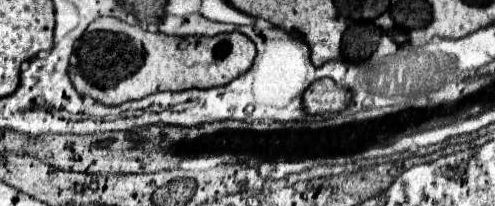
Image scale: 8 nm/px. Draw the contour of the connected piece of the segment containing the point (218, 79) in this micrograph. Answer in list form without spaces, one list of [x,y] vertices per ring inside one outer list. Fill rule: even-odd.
[[[100,17],[80,37],[76,51],[70,57],[70,81],[82,97],[92,97],[102,105],[120,105],[132,99],[142,99],[158,91],[186,91],[186,89],[210,89],[226,85],[232,79],[246,73],[256,57],[254,43],[234,31],[216,37],[170,37],[164,33],[144,31],[140,25],[128,25],[114,17]],[[134,57],[142,57],[134,71]]]

